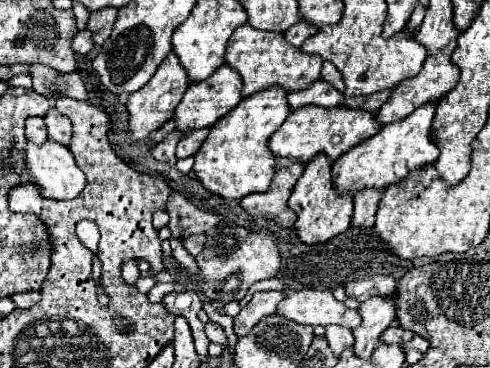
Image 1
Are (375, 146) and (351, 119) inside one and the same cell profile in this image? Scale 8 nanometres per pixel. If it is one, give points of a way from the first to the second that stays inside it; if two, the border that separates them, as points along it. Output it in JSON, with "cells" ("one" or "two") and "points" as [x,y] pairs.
{"cells":"two","points":[[331,162],[341,158],[343,154],[346,154],[346,151],[353,149],[358,143],[365,142],[366,139],[379,133],[383,126]]}

